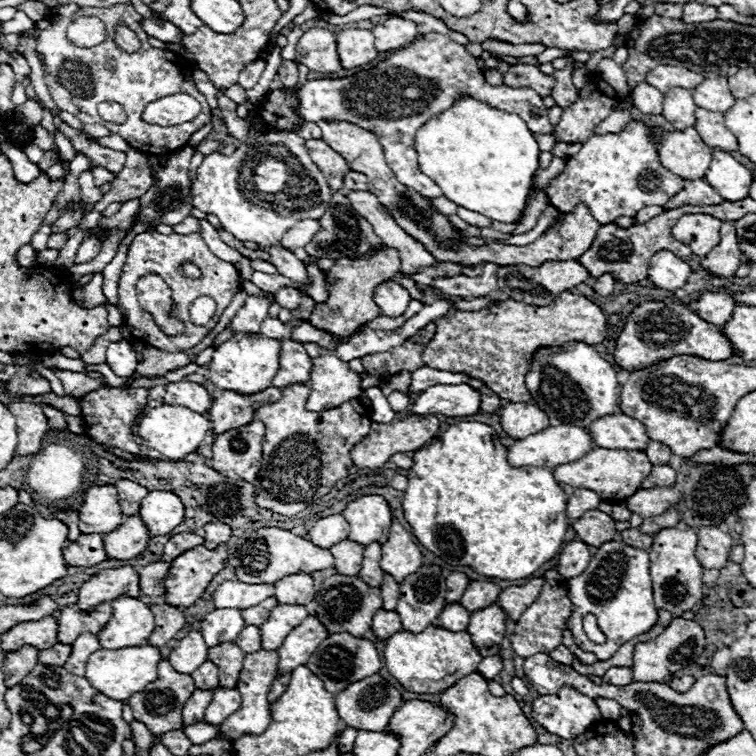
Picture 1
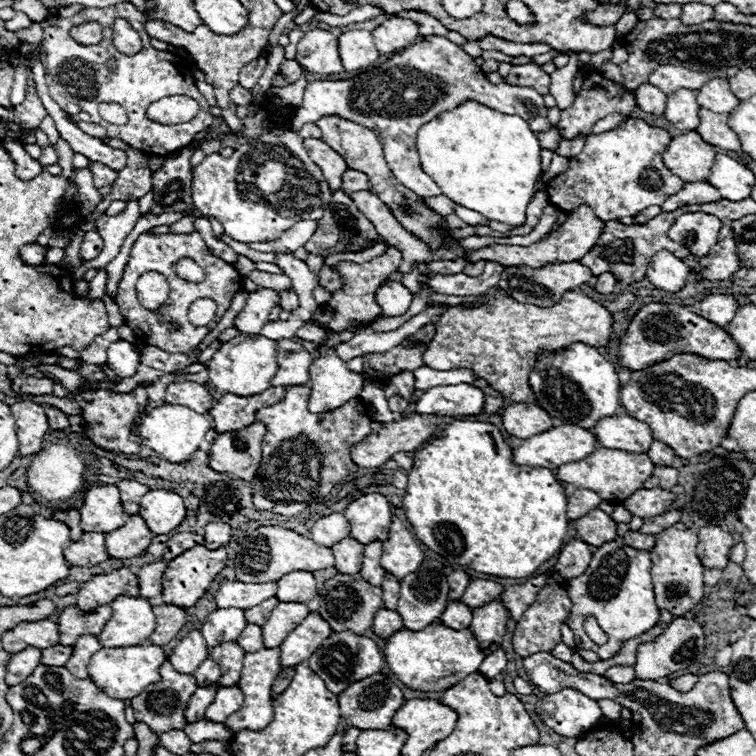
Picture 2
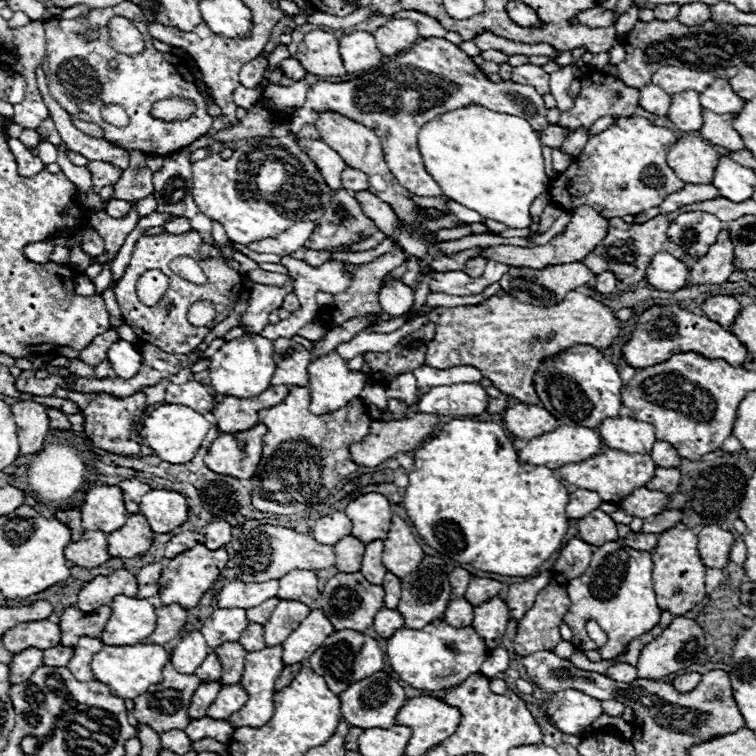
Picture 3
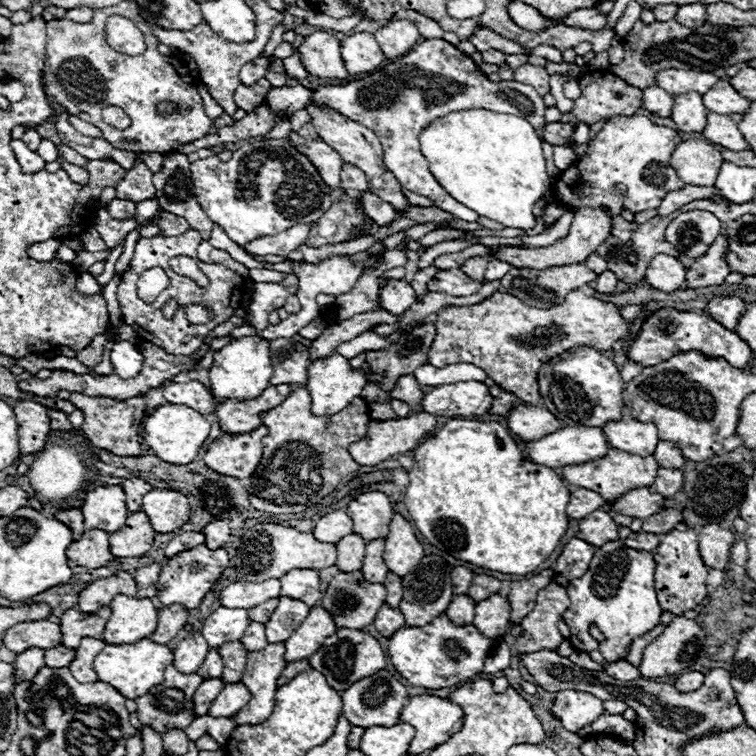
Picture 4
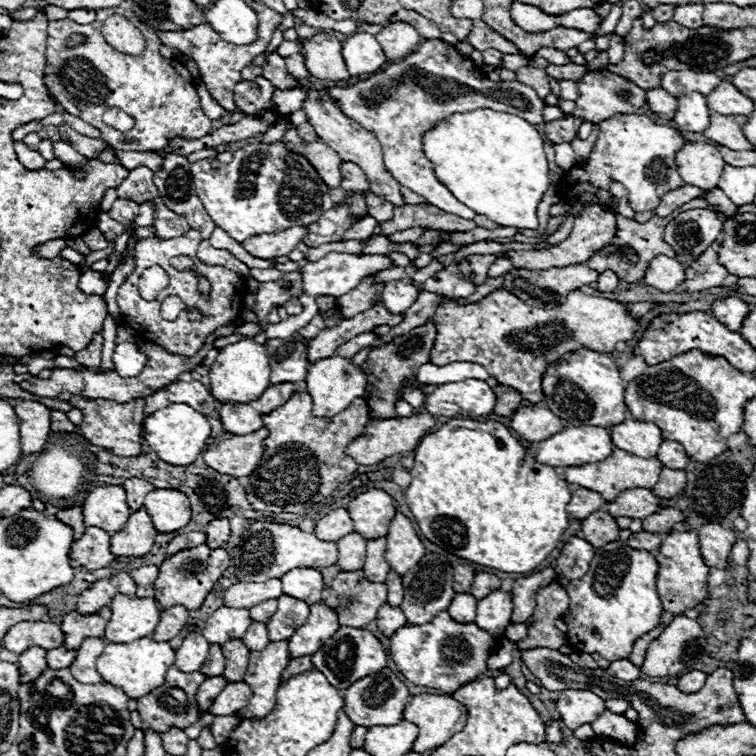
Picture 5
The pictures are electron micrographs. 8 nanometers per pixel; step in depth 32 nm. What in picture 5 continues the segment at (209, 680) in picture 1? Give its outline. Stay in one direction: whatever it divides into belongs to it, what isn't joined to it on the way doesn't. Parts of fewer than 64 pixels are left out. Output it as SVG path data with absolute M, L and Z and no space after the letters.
M212 646L204 666L200 668L200 672L206 676L206 678L212 678L212 676L222 676L224 674L224 666L226 666L226 660L222 656L222 650L220 646Z

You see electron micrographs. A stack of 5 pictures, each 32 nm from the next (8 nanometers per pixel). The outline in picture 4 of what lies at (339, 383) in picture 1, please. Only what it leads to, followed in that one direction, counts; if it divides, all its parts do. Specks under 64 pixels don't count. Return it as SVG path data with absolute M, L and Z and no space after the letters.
M330 354L328 358L314 360L308 366L306 388L312 396L312 414L330 416L358 398L366 386L366 376L360 370L352 370L346 358Z

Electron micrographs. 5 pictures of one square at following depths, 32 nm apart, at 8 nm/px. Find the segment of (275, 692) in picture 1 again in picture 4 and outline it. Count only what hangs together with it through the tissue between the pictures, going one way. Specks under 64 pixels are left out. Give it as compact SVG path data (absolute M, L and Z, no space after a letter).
M268 644L262 652L250 652L248 658L246 658L246 670L244 670L244 678L242 678L242 684L250 690L252 694L252 700L248 702L248 706L244 706L244 710L238 710L232 720L236 722L236 726L242 726L242 724L260 724L264 720L268 720L268 716L272 714L274 710L274 694L276 694L276 680L278 680L278 688L288 684L292 680L292 676L300 674L304 668L308 668L308 660L300 660L300 662L292 662L286 666L284 662L284 644Z

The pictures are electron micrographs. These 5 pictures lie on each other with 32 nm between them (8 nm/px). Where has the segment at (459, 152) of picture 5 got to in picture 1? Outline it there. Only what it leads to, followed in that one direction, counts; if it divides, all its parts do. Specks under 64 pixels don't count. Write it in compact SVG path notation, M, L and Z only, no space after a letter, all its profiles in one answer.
M464 96L454 102L452 108L444 110L442 114L430 118L418 132L414 140L416 152L418 152L418 166L424 174L428 174L440 188L442 194L452 200L454 204L484 214L490 220L498 222L514 222L522 208L526 194L530 190L530 182L534 176L534 170L538 168L538 144L534 140L534 134L528 130L526 122L512 114L498 110L486 102L480 102L472 96Z

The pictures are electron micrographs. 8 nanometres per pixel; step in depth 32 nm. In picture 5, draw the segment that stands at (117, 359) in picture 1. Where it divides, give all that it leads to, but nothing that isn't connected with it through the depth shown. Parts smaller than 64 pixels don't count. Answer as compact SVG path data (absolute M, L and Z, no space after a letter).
M130 342L116 344L112 360L114 360L114 370L122 378L130 378L130 376L140 374L146 364L146 356L138 350L136 344L130 344Z

